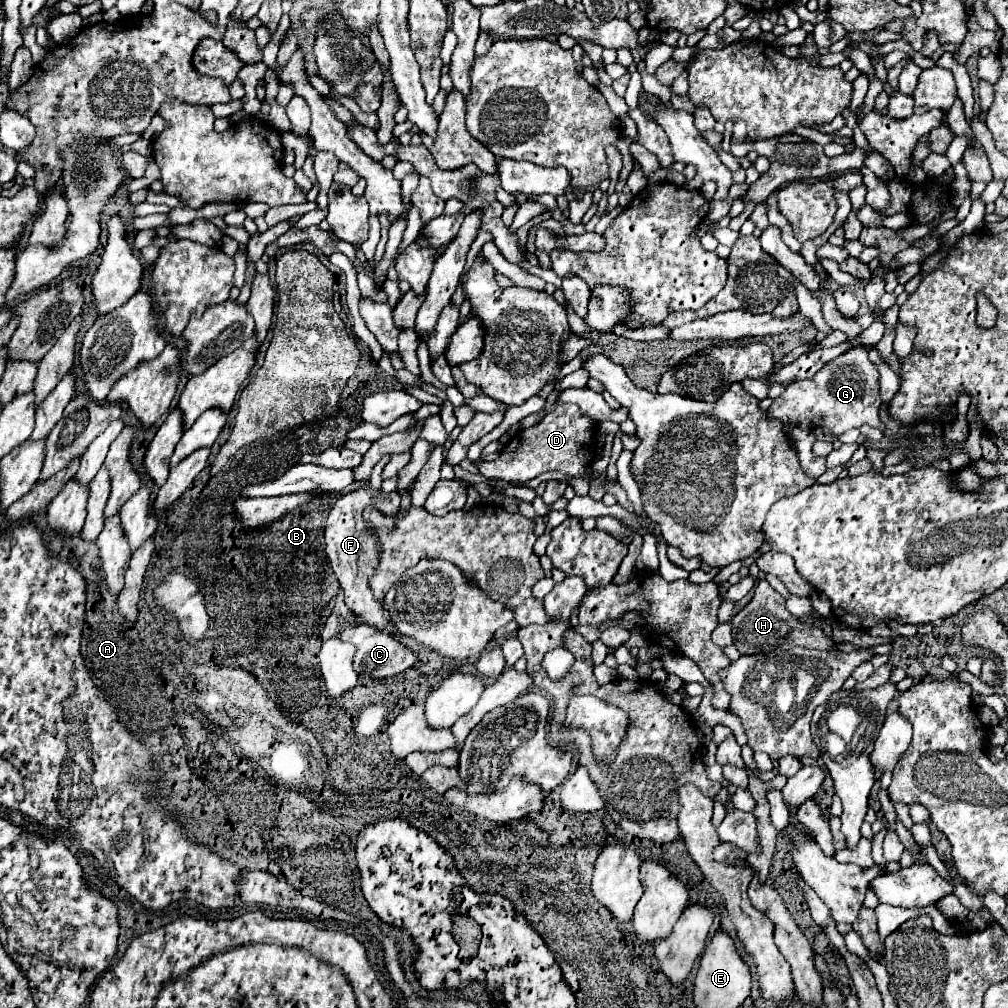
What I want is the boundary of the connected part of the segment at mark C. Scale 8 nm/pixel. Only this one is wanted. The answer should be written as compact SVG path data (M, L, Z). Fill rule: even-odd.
M366 624L346 628L342 632L344 642L356 644L354 670L368 678L392 678L406 672L418 662L418 656L408 650L394 634L386 630L374 630Z

